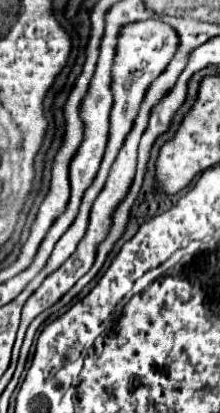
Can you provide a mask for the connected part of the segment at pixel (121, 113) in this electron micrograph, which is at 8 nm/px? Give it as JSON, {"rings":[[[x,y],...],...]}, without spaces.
{"rings":[[[158,17],[132,23],[122,31],[120,43],[118,43],[118,53],[116,53],[116,63],[114,63],[114,83],[112,83],[114,109],[112,109],[112,115],[110,115],[110,139],[108,139],[106,155],[102,159],[98,177],[92,183],[94,187],[100,187],[100,179],[108,179],[108,173],[110,173],[108,159],[116,159],[118,151],[124,145],[126,135],[130,133],[130,129],[134,125],[134,119],[140,111],[140,105],[142,105],[146,91],[150,89],[154,79],[166,71],[168,63],[172,61],[172,57],[178,49],[178,43],[180,43],[178,31]]]}

